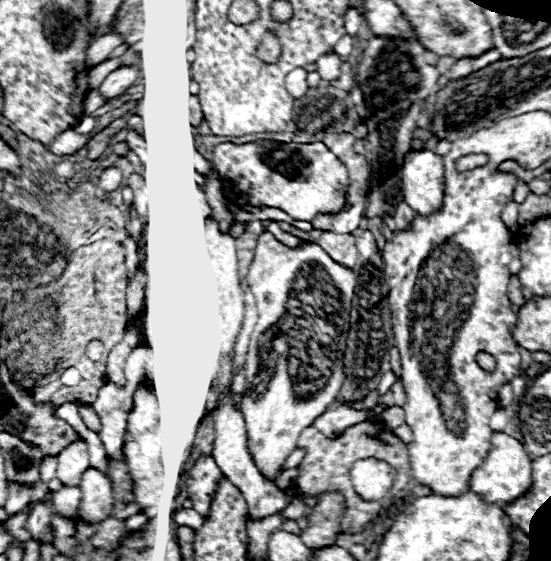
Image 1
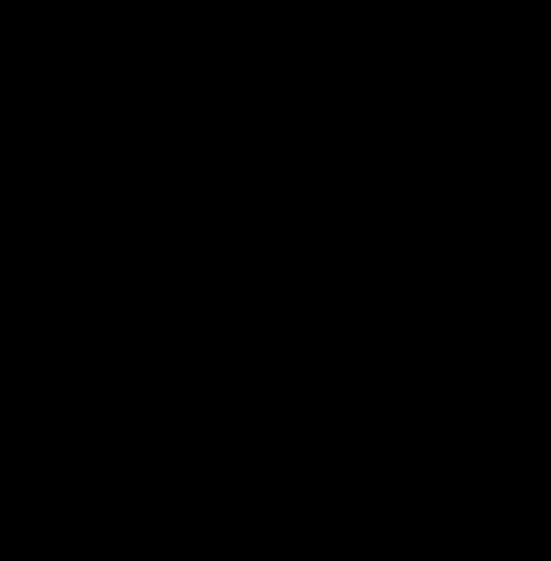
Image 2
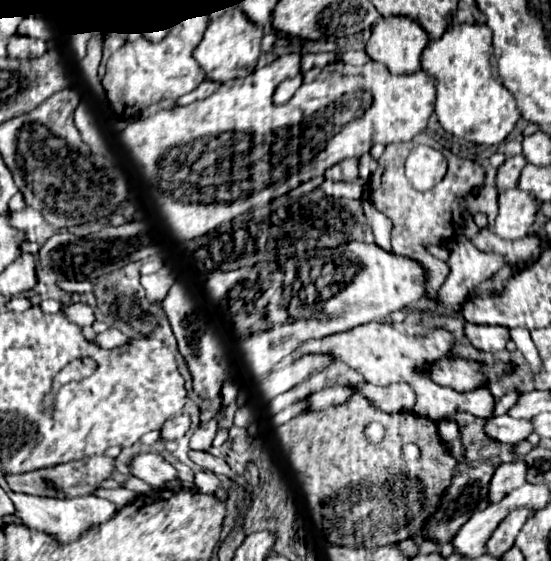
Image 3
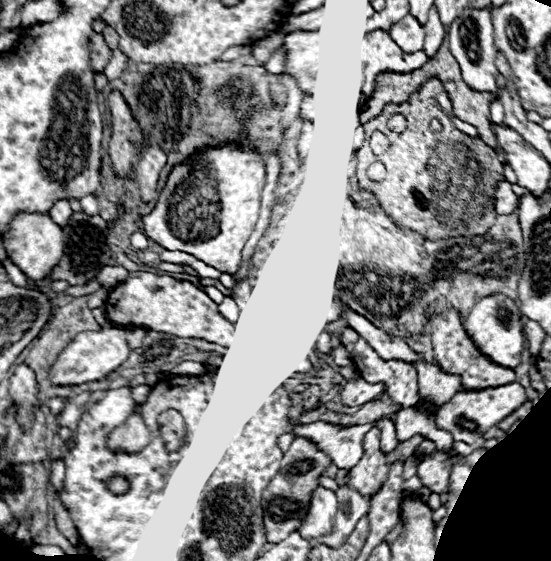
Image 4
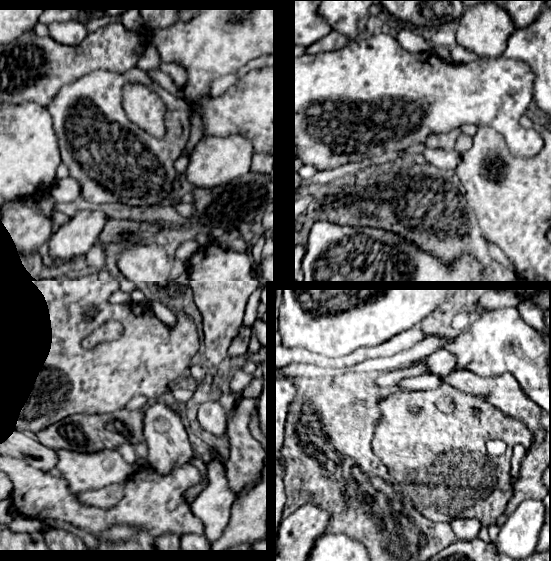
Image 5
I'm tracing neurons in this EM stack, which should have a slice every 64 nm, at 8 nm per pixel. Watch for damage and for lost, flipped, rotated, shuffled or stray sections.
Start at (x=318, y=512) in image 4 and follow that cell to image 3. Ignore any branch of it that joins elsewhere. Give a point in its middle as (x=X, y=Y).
(x=67, y=520)

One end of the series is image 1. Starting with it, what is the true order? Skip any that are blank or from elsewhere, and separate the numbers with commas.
1, 3, 5, 4

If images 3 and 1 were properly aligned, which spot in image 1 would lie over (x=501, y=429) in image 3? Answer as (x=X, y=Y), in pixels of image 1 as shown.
(x=73, y=462)

